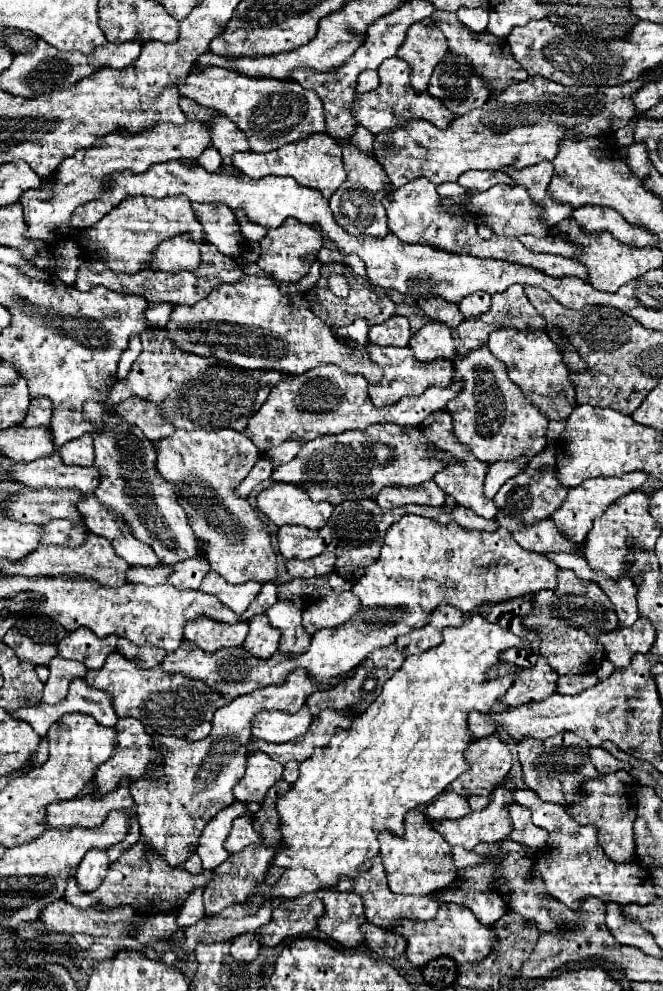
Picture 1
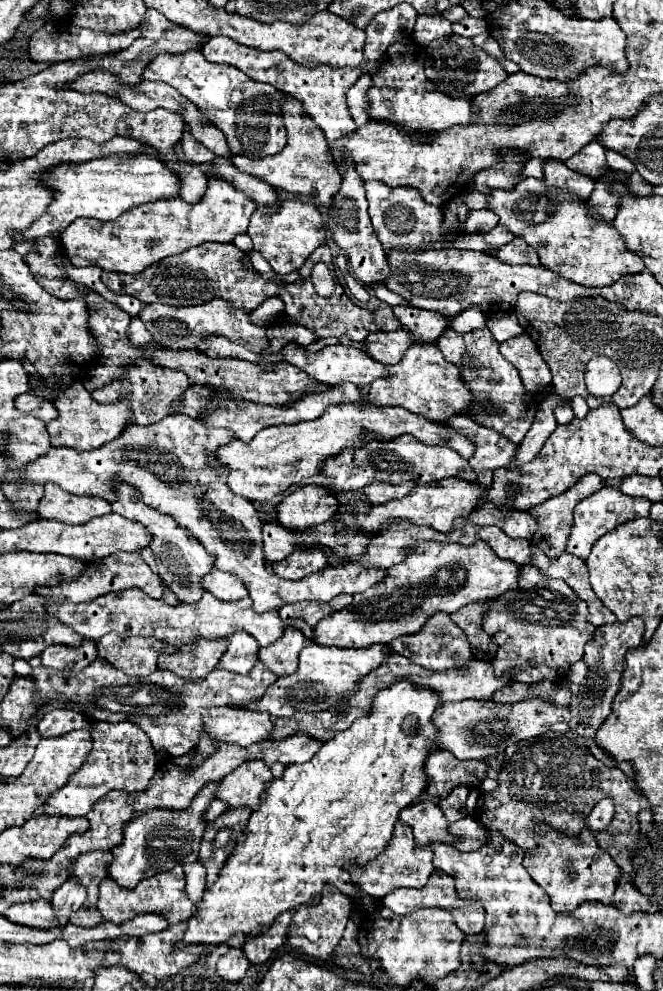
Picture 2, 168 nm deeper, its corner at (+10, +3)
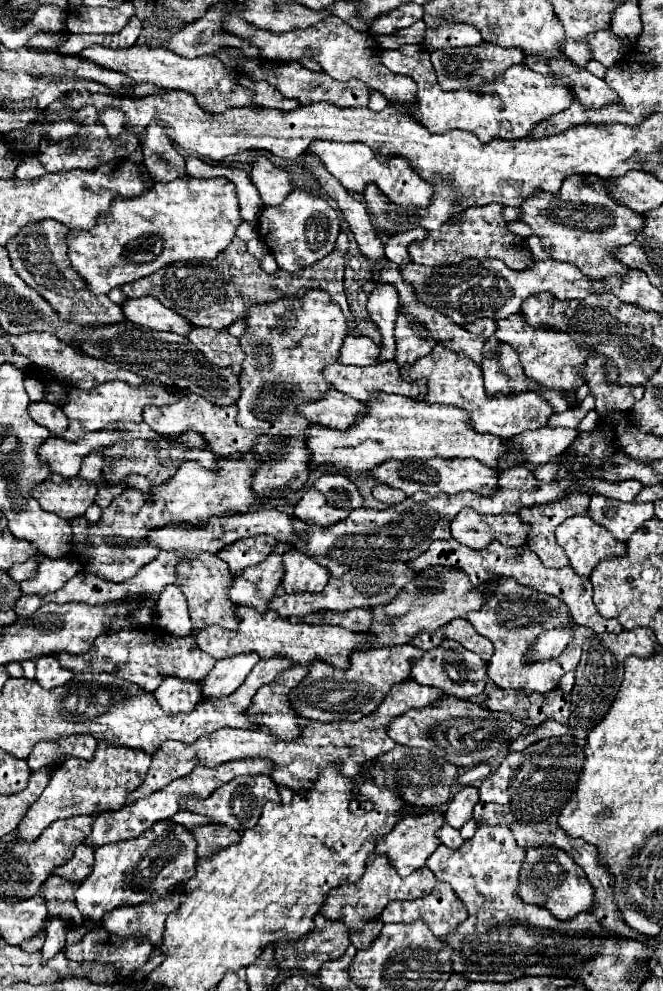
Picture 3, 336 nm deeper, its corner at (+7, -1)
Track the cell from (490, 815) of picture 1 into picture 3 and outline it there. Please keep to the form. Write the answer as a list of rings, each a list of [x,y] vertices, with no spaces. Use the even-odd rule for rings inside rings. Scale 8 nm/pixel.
[[[428,811],[422,815],[414,815],[414,817],[408,815],[408,817],[400,819],[400,823],[396,823],[396,827],[388,835],[384,835],[384,839],[380,839],[380,843],[376,843],[374,855],[384,855],[392,863],[396,873],[406,877],[412,871],[416,871],[418,867],[424,867],[428,855],[432,855],[432,851],[436,851],[436,847],[440,845],[436,831],[442,827],[442,823],[444,823],[444,815],[438,811]]]

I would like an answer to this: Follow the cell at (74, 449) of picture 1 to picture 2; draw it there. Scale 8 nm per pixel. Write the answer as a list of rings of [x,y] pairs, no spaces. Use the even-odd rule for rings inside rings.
[[[73,383],[71,387],[67,387],[53,403],[59,411],[59,417],[47,423],[51,445],[69,447],[75,451],[93,451],[93,449],[101,447],[103,443],[113,441],[117,435],[121,435],[119,431],[125,429],[125,423],[131,417],[129,403],[117,401],[111,405],[101,405],[95,399],[91,399],[89,391],[81,383]]]

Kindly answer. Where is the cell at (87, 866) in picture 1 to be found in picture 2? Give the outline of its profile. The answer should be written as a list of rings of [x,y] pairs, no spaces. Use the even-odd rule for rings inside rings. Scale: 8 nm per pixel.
[[[67,879],[55,893],[53,893],[53,907],[57,911],[57,919],[59,925],[67,925],[69,923],[69,915],[79,909],[83,905],[87,897],[85,887],[81,887],[81,883],[77,883],[77,879]]]

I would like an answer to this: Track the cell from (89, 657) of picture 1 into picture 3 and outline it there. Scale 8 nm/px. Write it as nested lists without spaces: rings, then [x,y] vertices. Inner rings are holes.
[[[44,655],[40,659],[36,659],[36,681],[44,687],[44,689],[54,689],[54,687],[62,687],[72,679],[72,671],[62,669],[60,663],[56,659],[52,659],[52,655]]]

